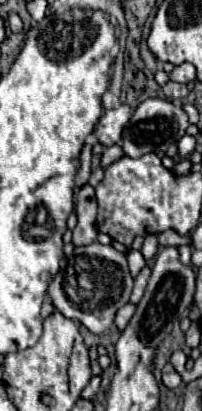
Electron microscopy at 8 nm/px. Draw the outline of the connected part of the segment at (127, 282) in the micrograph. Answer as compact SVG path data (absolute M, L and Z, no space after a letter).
M94 241L84 247L74 247L74 253L64 257L60 271L48 287L48 293L56 311L68 319L80 321L92 333L100 335L114 325L116 311L130 301L132 285L134 279L128 271L126 255L116 251L112 245L100 245Z

